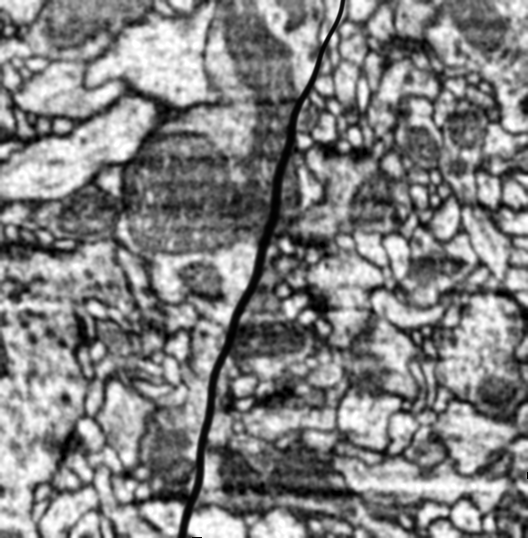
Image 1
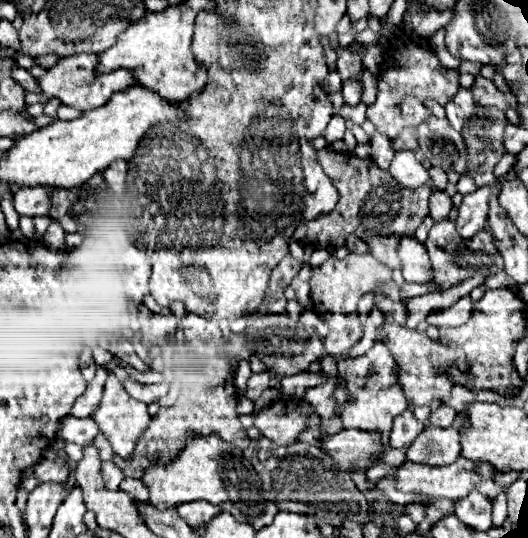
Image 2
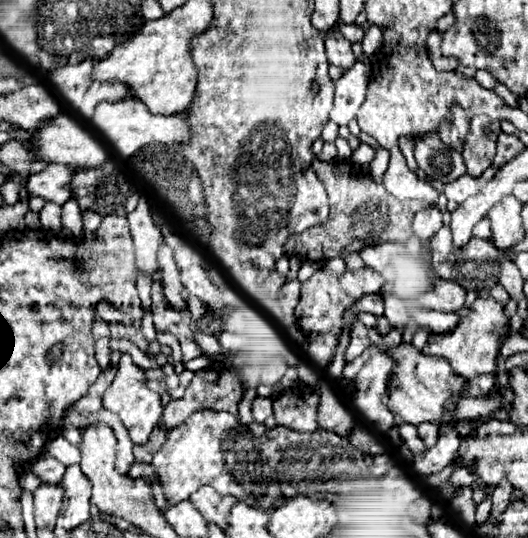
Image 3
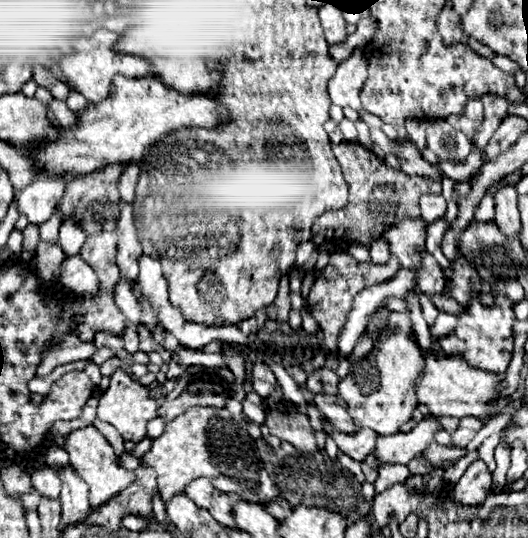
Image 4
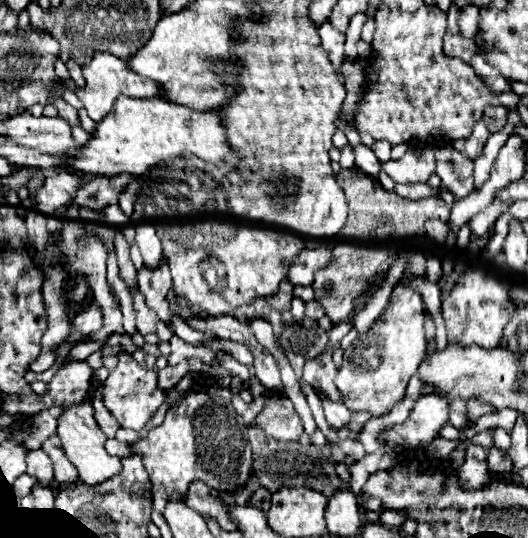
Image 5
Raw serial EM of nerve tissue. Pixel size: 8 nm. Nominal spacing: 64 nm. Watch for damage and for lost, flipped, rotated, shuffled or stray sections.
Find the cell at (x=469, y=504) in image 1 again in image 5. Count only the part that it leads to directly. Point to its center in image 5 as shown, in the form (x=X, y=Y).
(x=474, y=473)

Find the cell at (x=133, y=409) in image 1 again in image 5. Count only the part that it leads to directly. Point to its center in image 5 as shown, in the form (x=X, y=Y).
(x=132, y=394)

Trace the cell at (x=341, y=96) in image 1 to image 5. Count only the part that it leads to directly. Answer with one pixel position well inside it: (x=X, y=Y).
(x=332, y=41)

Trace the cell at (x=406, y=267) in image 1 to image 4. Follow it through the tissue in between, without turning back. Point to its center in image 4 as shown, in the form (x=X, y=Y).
(x=432, y=281)

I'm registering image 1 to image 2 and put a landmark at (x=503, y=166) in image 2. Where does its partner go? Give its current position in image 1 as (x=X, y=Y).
(x=481, y=167)

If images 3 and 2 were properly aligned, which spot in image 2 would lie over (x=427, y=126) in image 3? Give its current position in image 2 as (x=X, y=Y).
(x=435, y=118)

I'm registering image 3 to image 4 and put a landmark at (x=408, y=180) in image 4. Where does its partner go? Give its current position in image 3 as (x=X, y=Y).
(x=399, y=200)

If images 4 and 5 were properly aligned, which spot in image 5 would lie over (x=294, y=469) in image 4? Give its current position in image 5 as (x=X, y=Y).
(x=277, y=459)

